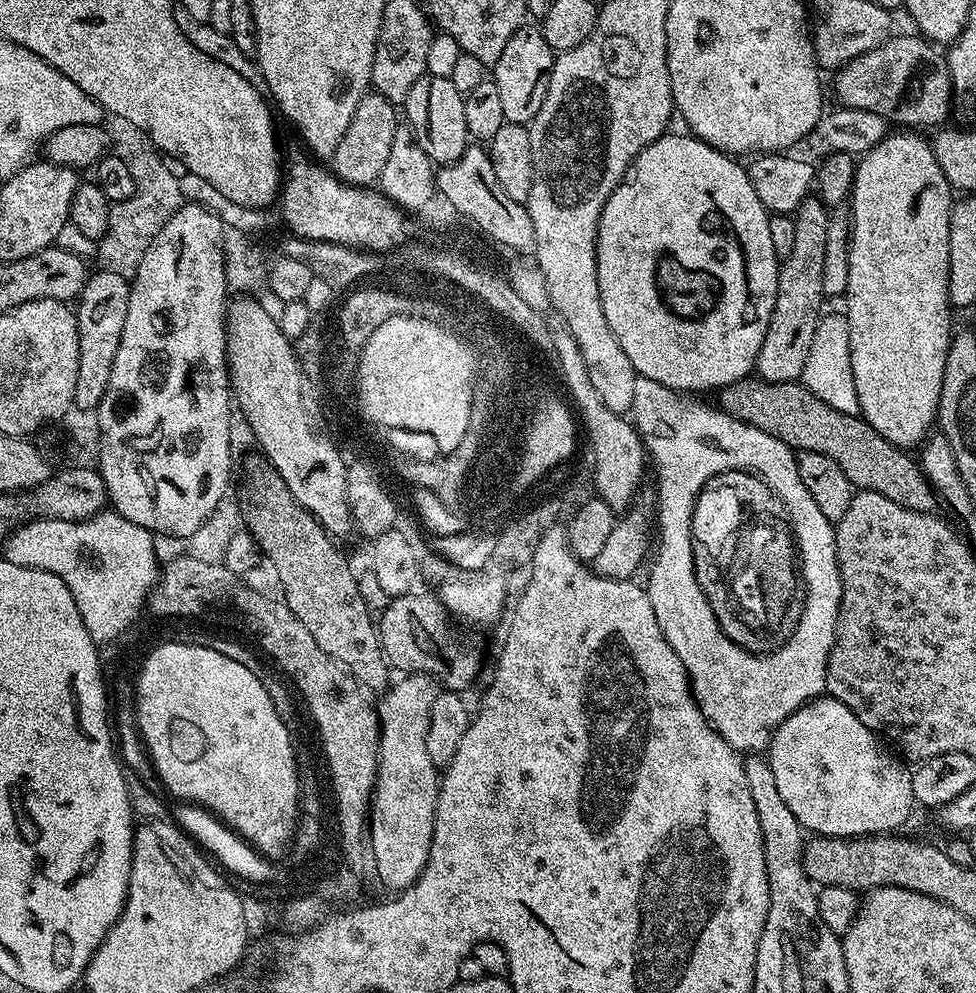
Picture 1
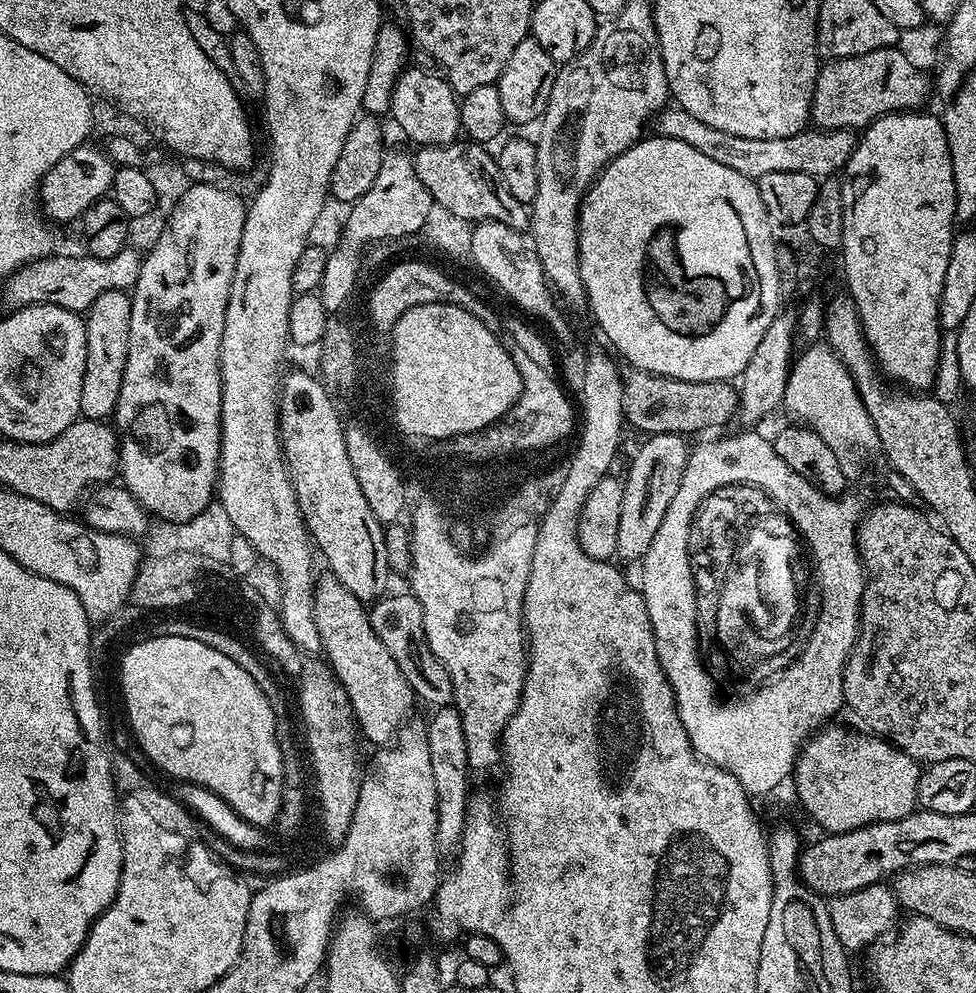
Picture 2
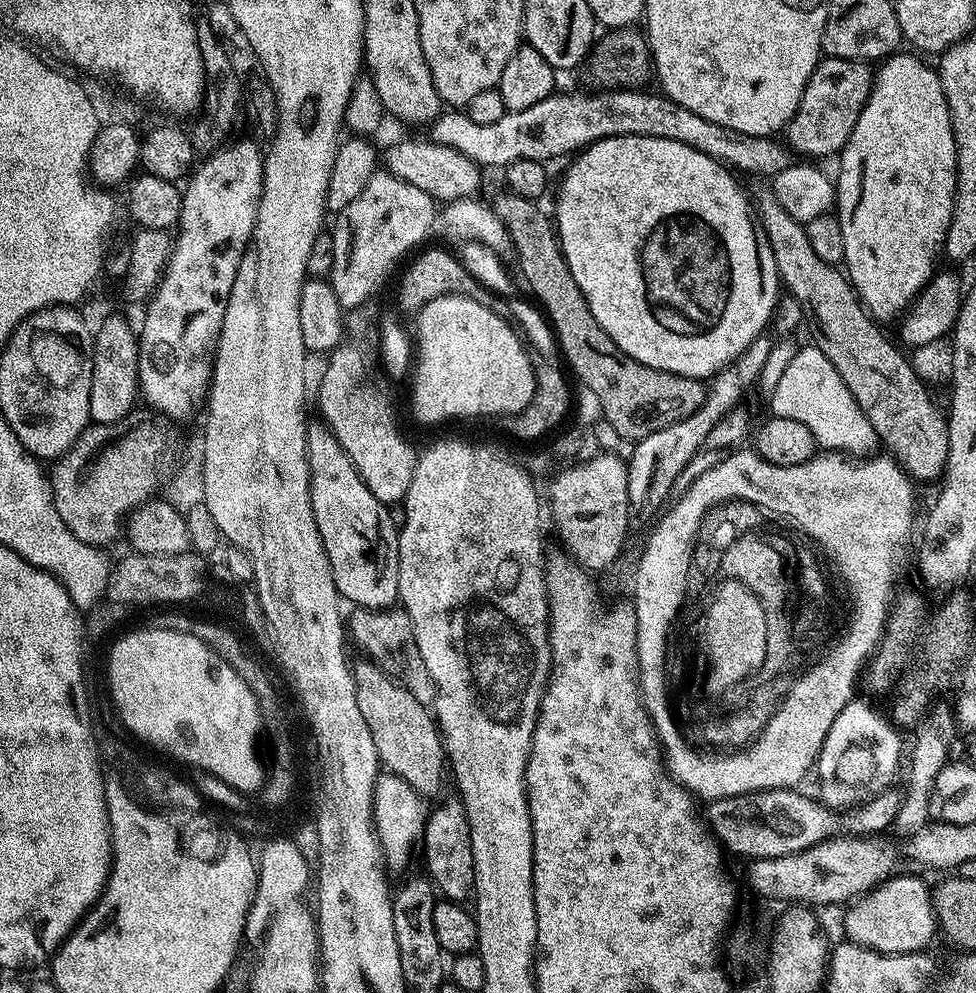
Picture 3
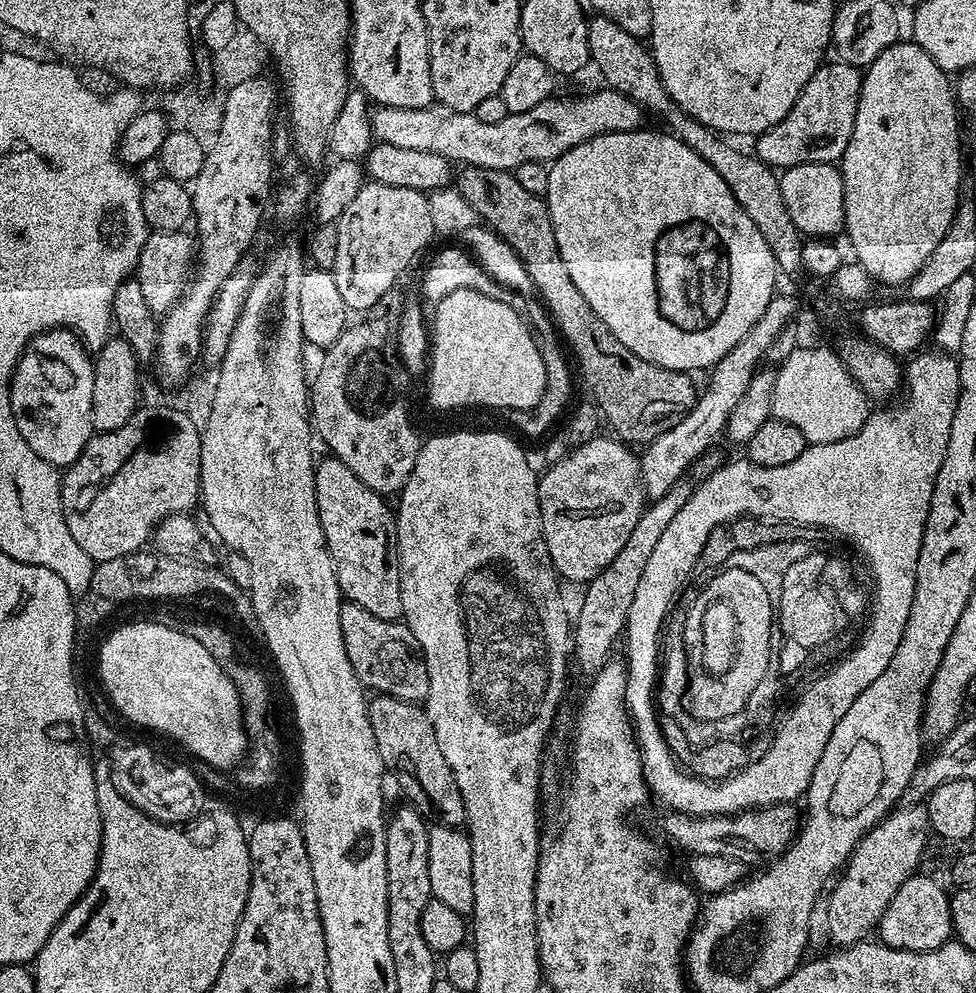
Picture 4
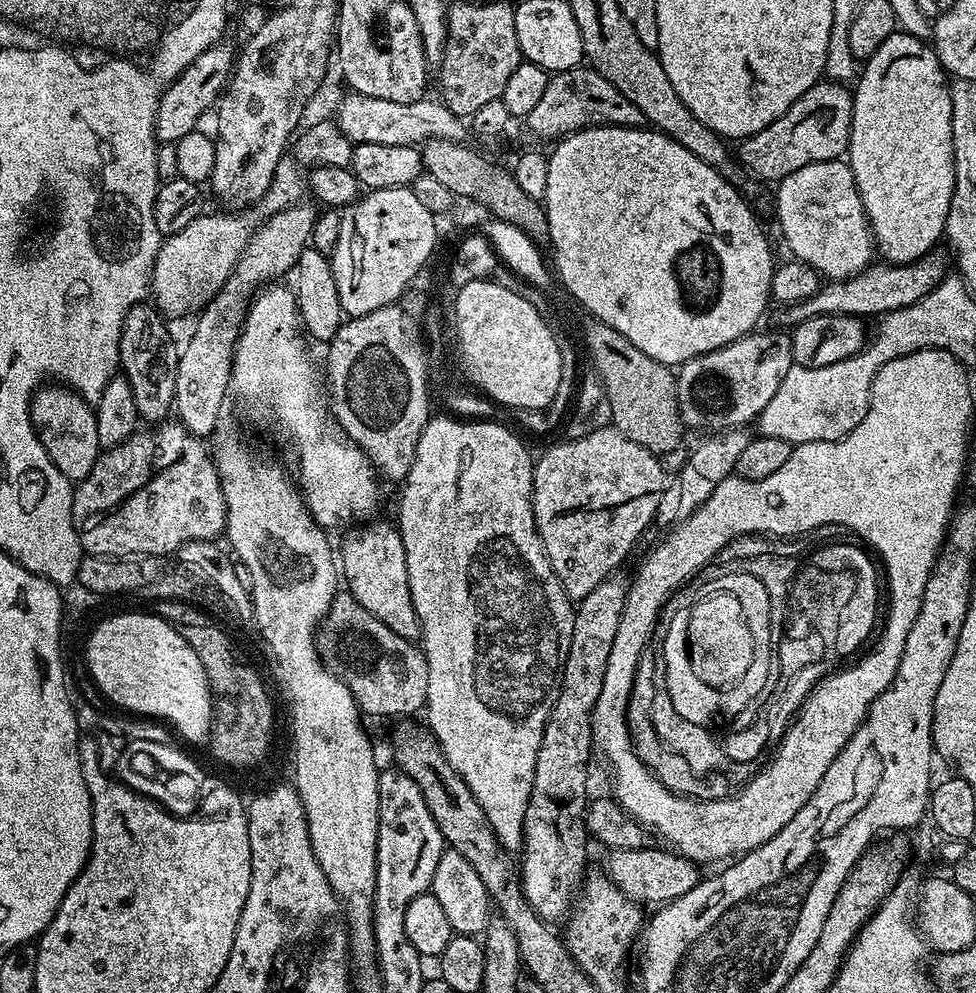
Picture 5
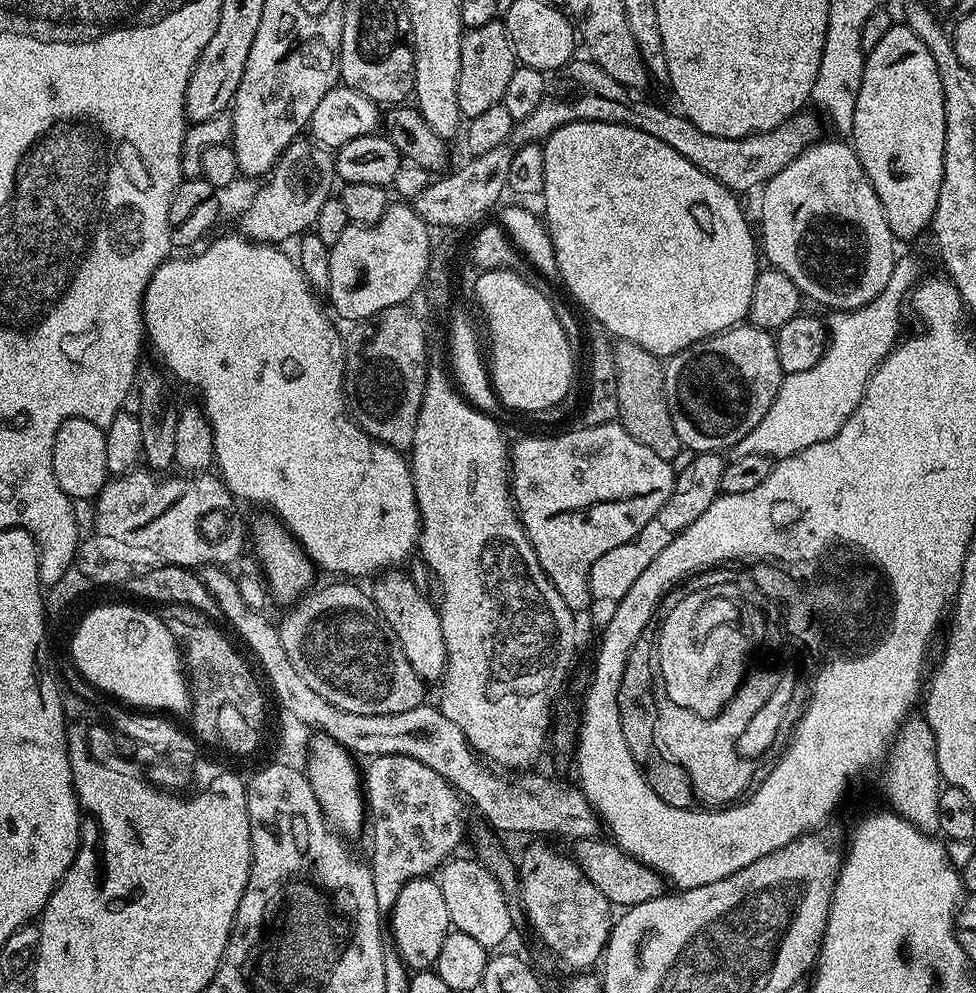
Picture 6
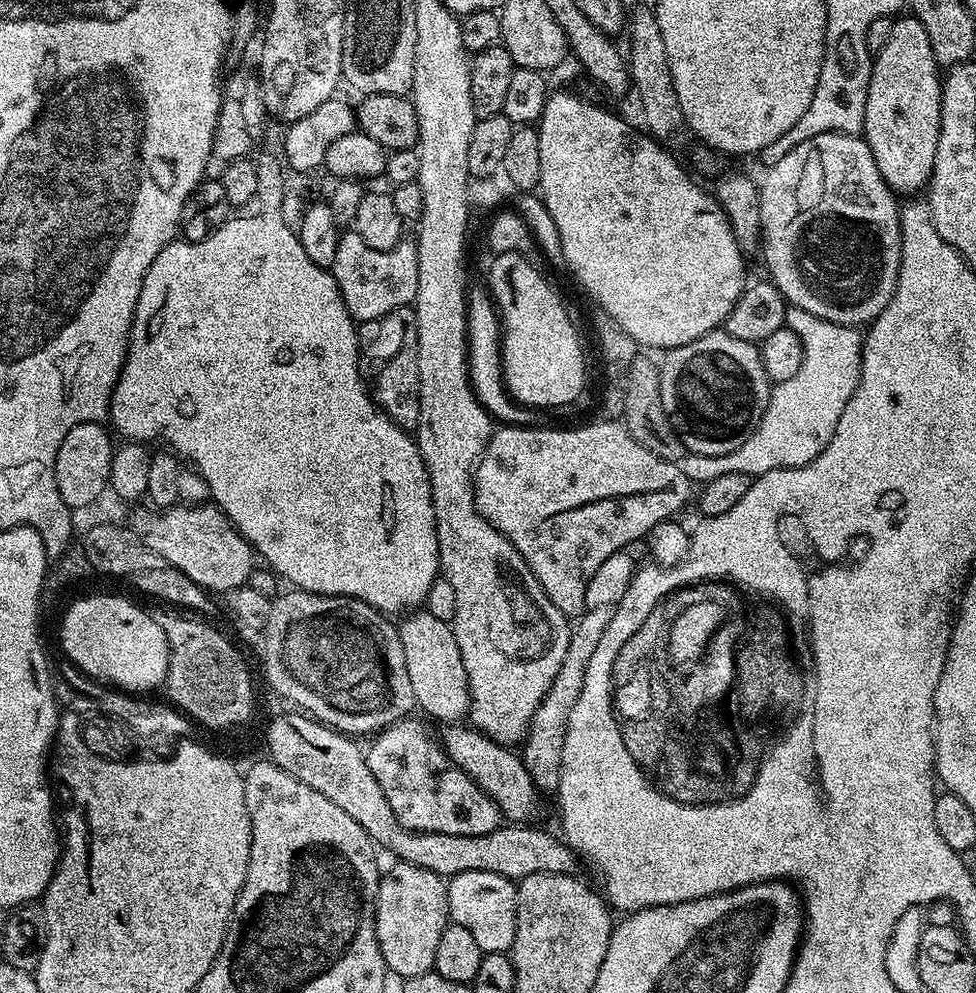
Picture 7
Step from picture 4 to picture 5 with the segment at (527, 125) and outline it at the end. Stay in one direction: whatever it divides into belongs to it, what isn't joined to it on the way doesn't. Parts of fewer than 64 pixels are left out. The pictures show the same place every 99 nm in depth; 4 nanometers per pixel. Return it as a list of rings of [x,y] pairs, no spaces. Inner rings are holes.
[[[349,91],[348,97],[340,104],[340,109],[334,115],[334,122],[342,130],[342,134],[347,140],[357,144],[377,144],[378,146],[413,146],[423,145],[426,140],[460,140],[466,128],[462,125],[461,117],[455,116],[448,107],[439,99],[425,98],[415,100],[407,104],[406,102],[386,102],[386,98],[370,98],[361,92]]]

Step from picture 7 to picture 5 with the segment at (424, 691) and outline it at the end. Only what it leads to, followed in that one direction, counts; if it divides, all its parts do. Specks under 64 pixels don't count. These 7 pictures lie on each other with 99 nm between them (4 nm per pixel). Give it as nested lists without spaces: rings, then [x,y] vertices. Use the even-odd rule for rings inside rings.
[[[364,522],[347,533],[344,545],[338,548],[338,564],[346,591],[378,622],[390,626],[394,634],[415,641],[420,634],[420,619],[414,614],[410,598],[410,582],[406,578],[406,550],[395,527],[388,524]]]

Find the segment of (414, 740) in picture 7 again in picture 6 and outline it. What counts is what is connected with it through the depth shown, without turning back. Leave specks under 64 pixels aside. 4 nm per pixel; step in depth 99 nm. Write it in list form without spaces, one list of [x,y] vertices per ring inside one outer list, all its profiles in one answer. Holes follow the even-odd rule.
[[[373,756],[367,761],[367,764],[368,769],[365,767],[362,772],[362,791],[366,797],[367,807],[370,809],[370,832],[372,828],[372,860],[370,859],[370,867],[374,878],[374,898],[378,898],[378,906],[381,910],[391,910],[402,890],[402,886],[406,882],[419,880],[435,873],[455,853],[452,851],[459,846],[460,839],[464,836],[463,808],[464,804],[466,808],[466,800],[452,787],[452,784],[446,778],[442,778],[442,774],[438,774],[430,766],[426,766],[426,762],[418,762],[418,758],[410,758],[409,756]]]

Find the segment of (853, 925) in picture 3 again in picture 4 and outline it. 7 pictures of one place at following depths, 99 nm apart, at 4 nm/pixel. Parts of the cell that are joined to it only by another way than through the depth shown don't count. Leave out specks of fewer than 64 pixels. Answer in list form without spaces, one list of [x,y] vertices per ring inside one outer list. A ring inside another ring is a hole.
[[[917,874],[902,886],[898,886],[898,894],[890,898],[886,910],[878,925],[879,939],[889,948],[905,948],[911,952],[929,952],[938,950],[953,939],[952,902],[949,893],[936,880]]]

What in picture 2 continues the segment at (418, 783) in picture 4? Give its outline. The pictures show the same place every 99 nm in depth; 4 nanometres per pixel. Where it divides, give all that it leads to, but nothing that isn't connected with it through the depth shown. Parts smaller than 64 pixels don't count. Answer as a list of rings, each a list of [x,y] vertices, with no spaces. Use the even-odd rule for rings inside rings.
[[[321,575],[316,581],[316,593],[314,594],[314,622],[318,626],[318,634],[322,637],[322,646],[328,647],[329,656],[332,656],[335,673],[343,676],[345,684],[348,684],[351,701],[354,705],[355,727],[361,735],[368,735],[374,745],[391,745],[396,733],[409,719],[408,711],[412,708],[414,693],[412,687],[406,682],[402,670],[398,670],[398,662],[394,662],[394,658],[390,658],[390,650],[386,650],[386,646],[382,646],[378,634],[374,634],[372,618],[365,601],[350,594],[350,590],[346,590],[346,586],[342,586],[342,582],[336,576]]]

